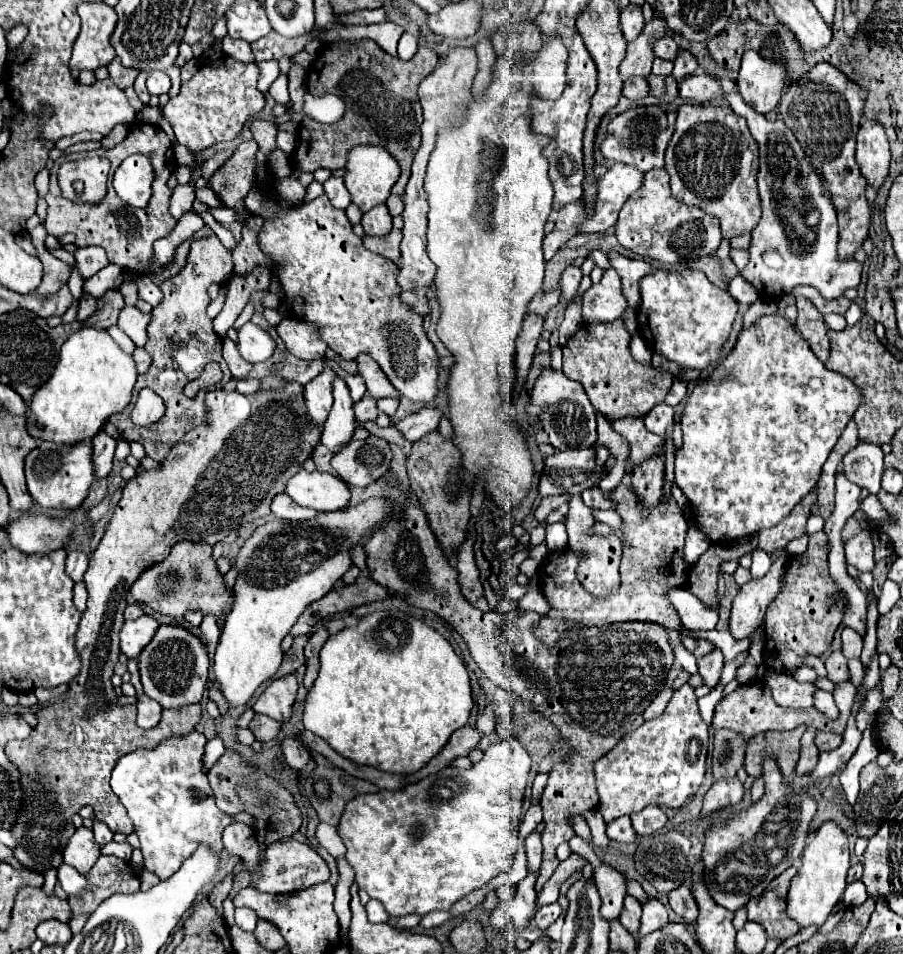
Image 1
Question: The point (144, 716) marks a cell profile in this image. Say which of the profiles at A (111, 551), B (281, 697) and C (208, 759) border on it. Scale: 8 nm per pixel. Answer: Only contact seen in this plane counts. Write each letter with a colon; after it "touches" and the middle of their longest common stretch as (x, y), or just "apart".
A: touches (146, 728)
B: apart
C: apart

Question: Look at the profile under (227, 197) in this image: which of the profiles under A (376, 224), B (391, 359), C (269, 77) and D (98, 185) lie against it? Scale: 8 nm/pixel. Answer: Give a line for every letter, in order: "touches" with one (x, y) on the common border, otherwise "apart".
A: apart
B: touches (254, 161)
C: apart
D: apart

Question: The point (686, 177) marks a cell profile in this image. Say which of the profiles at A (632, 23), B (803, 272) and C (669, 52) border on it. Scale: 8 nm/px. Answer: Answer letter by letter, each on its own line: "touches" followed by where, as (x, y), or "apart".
A: apart
B: touches (756, 172)
C: apart

